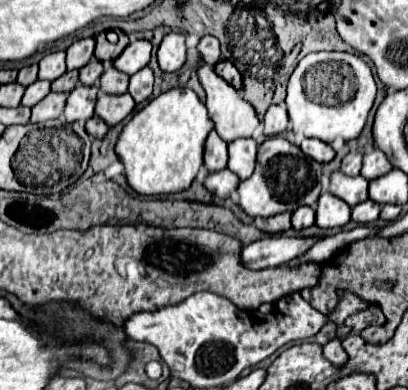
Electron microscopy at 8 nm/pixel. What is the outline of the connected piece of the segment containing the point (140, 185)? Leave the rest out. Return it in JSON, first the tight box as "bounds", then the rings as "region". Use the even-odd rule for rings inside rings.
{"bounds":[116,88,214,196],"region":[[[172,88],[152,98],[132,120],[124,126],[116,154],[126,166],[128,184],[144,196],[174,194],[186,190],[200,166],[208,134],[214,130],[214,122],[206,112],[206,104],[190,88]]]}

